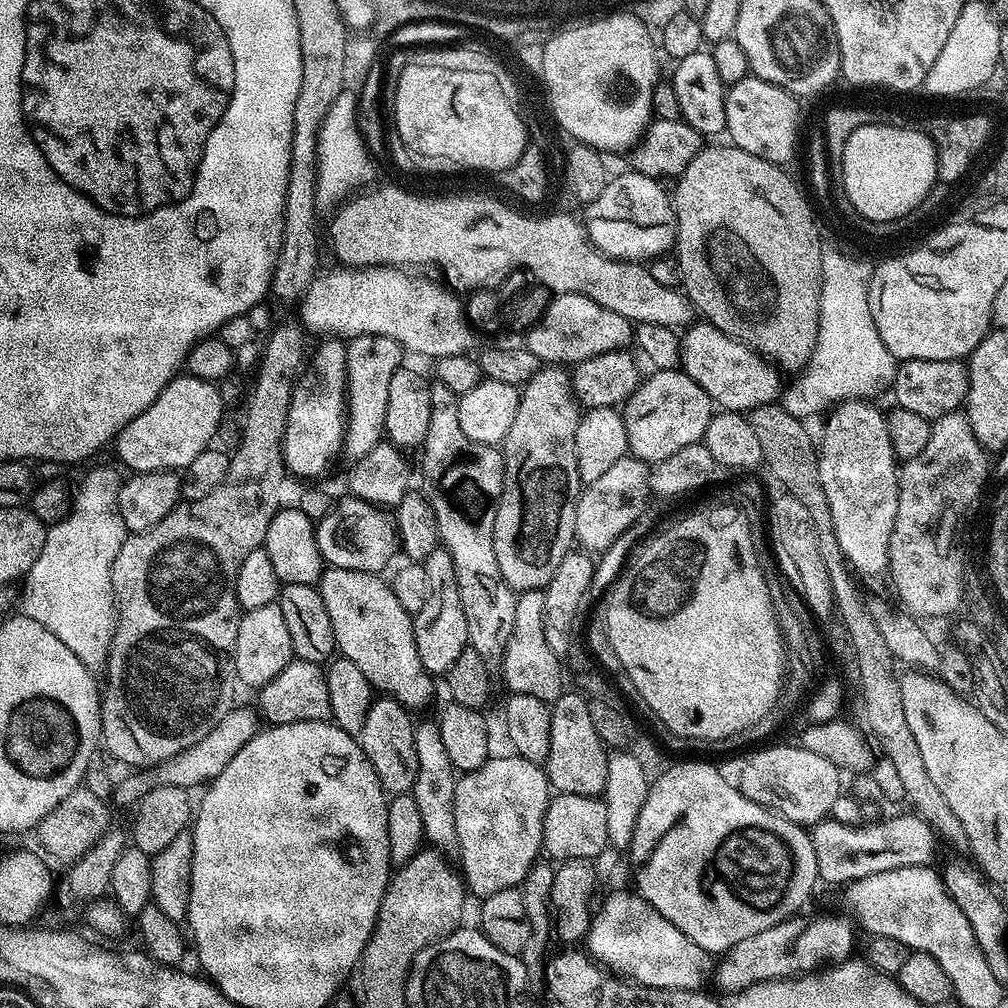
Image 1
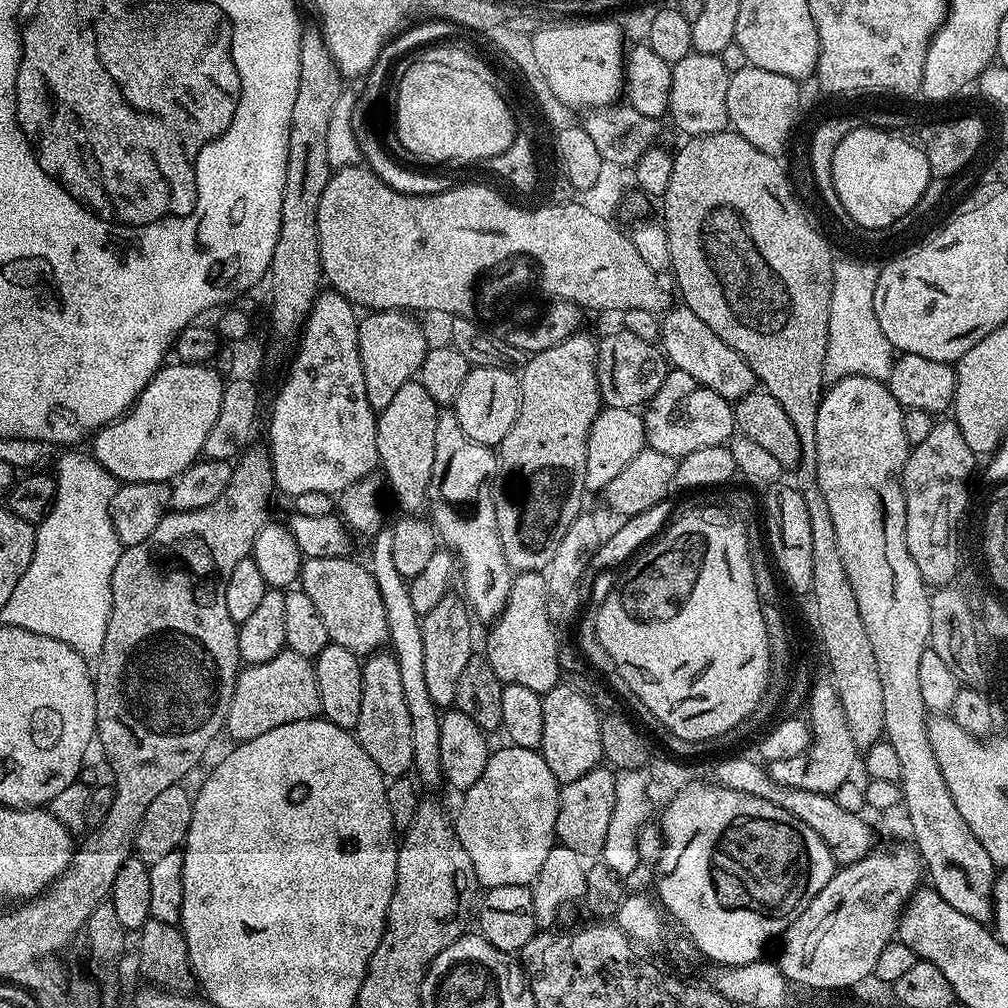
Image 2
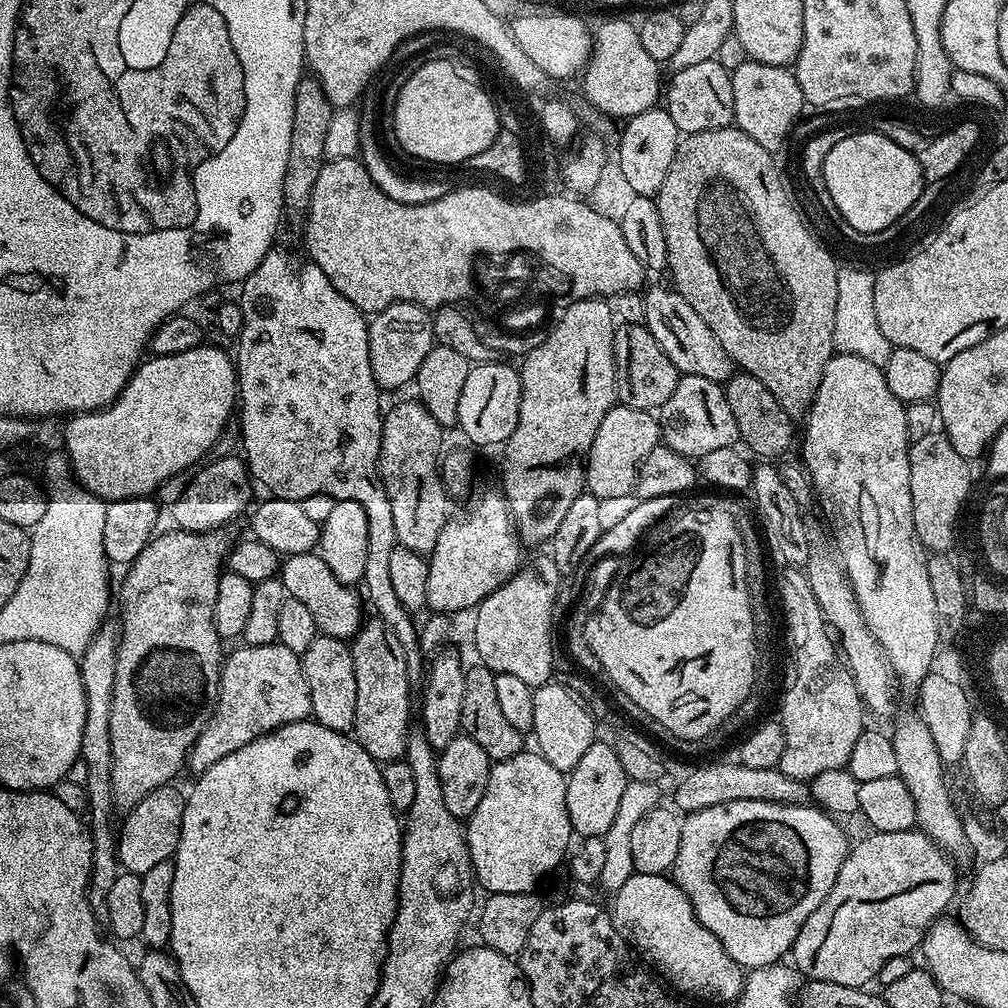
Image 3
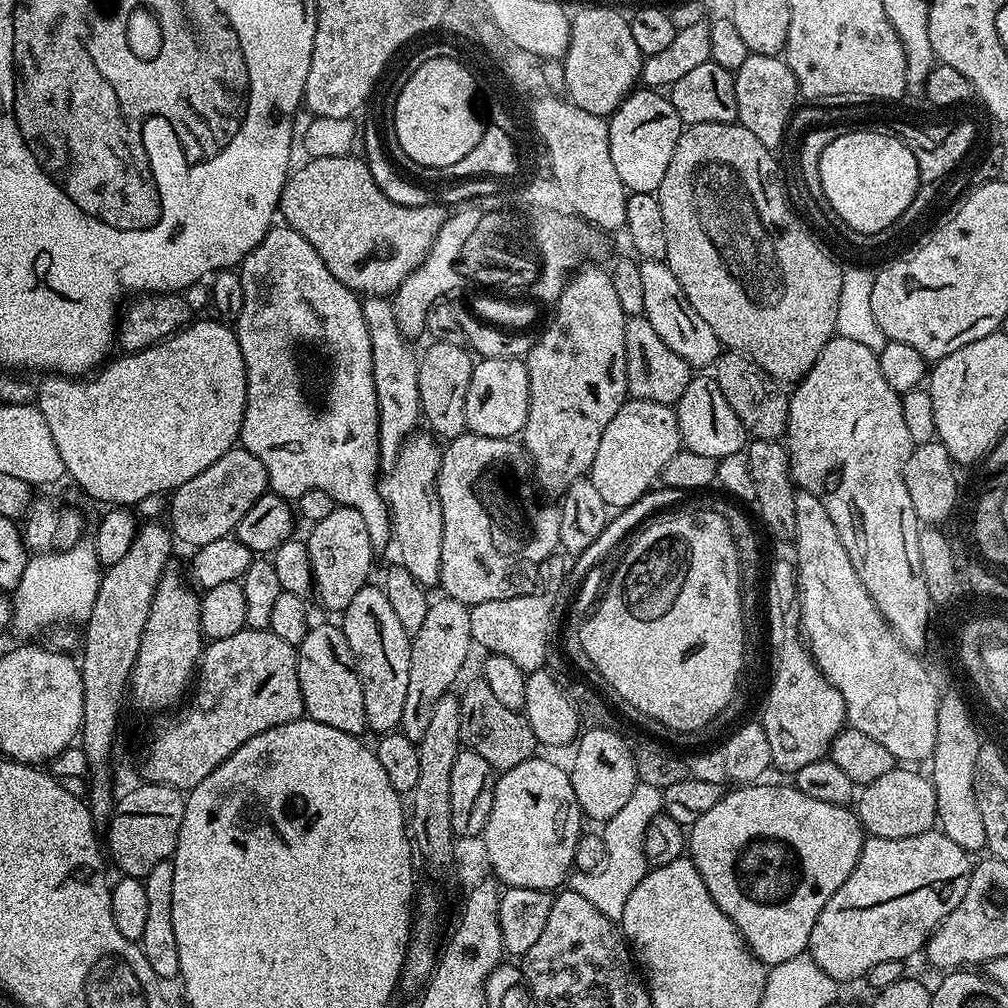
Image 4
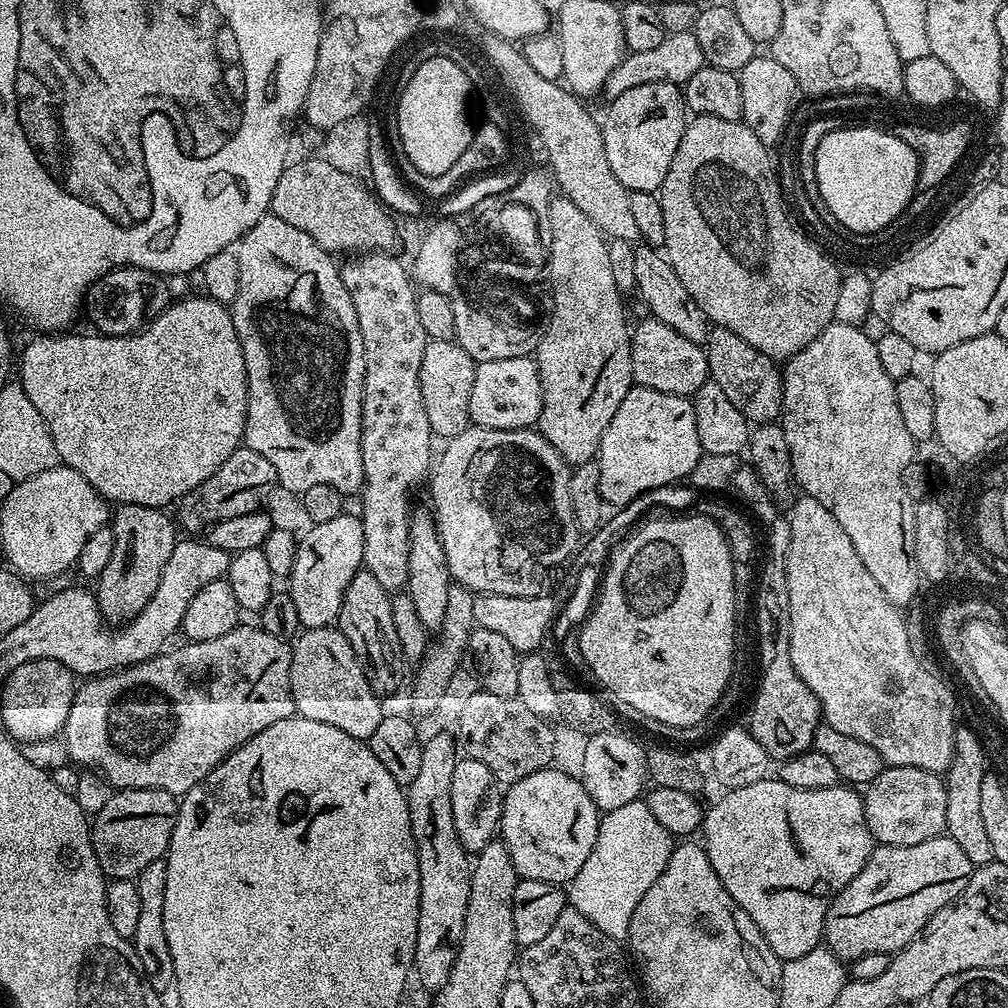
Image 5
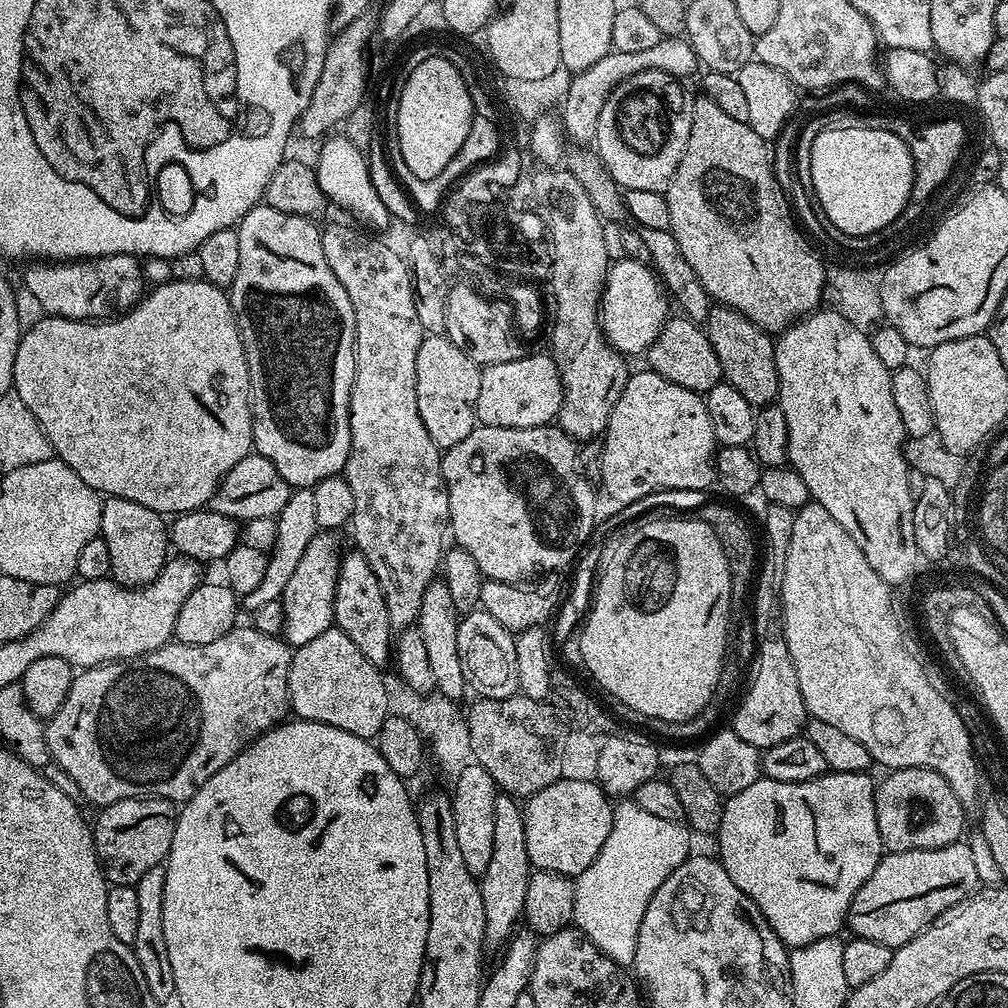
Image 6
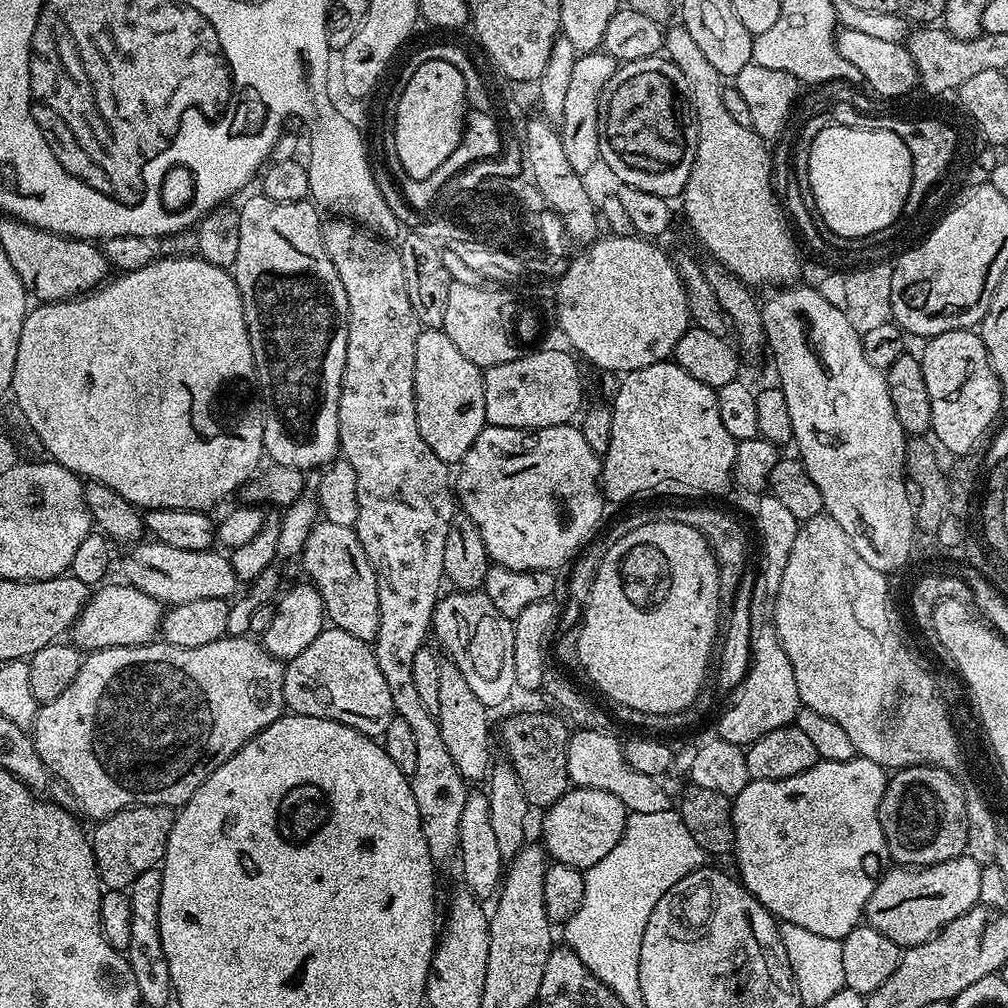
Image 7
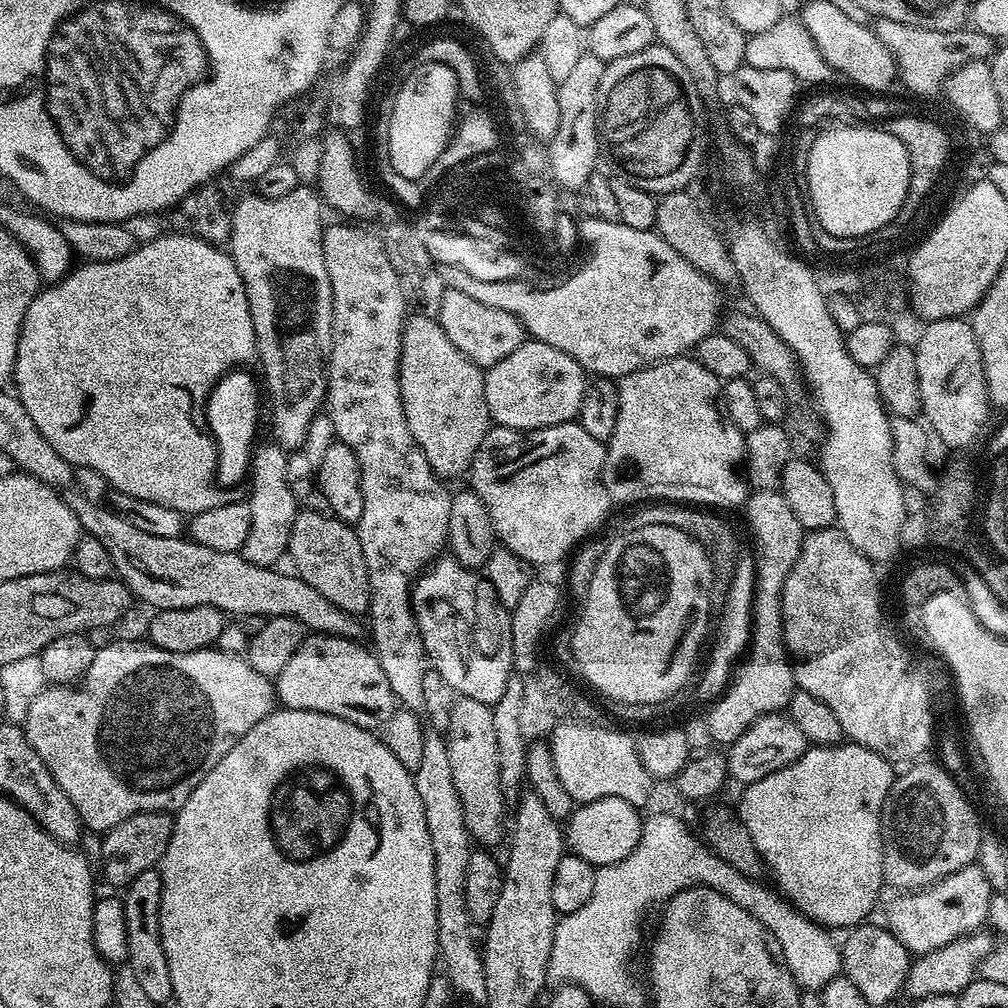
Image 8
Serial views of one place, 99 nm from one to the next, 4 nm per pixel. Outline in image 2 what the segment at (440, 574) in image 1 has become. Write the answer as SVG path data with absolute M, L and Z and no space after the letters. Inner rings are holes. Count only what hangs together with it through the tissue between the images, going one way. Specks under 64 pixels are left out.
M449 594L430 610L430 614L422 617L422 646L426 650L424 674L426 674L426 686L430 693L430 702L434 702L437 708L448 710L455 705L456 691L458 690L458 678L466 662L474 655L472 648L472 624L473 617L470 609L459 595Z

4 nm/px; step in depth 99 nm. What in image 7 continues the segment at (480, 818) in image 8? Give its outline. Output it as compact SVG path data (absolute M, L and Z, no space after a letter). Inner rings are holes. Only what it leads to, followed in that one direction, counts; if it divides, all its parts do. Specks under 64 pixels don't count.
M451 662L441 663L438 670L438 710L434 713L438 726L442 730L442 738L446 741L446 750L450 750L450 758L454 758L454 766L458 766L458 770L464 776L465 781L472 780L483 781L489 775L490 765L493 763L492 756L492 740L494 744L494 736L488 733L488 716L489 709L484 707L484 703L478 698L478 694L474 694L474 690L470 690L470 685L466 682L466 678L462 678L462 670L458 670L458 666Z

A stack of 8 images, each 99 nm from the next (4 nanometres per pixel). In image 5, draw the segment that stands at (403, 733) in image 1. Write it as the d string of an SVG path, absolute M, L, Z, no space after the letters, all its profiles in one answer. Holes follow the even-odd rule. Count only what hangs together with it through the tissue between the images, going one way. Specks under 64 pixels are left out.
M361 570L354 574L354 582L342 598L342 610L338 627L350 642L370 686L378 694L392 692L404 680L406 661L402 646L398 646L398 633L394 631L394 614L392 613L392 596L374 578L374 574Z

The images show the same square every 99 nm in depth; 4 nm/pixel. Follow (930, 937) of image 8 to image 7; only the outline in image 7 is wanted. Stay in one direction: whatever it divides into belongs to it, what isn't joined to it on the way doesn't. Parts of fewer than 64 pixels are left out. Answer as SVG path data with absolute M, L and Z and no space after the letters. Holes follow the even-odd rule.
M966 854L927 866L889 867L874 886L874 894L870 894L863 919L871 928L877 928L886 934L886 938L904 948L926 942L940 929L954 922L954 918L980 904L978 886L982 879L981 867Z

